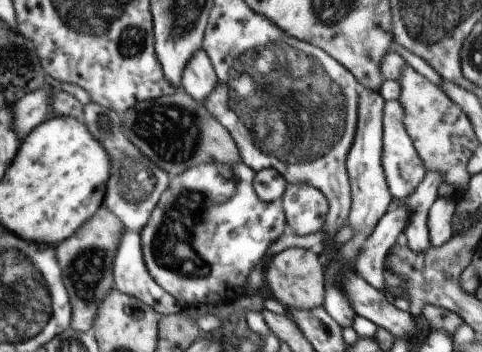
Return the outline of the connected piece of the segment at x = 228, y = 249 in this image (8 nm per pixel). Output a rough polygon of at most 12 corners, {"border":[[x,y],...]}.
{"border":[[256,172],[170,179],[139,233],[181,310],[231,304],[284,234]]}

